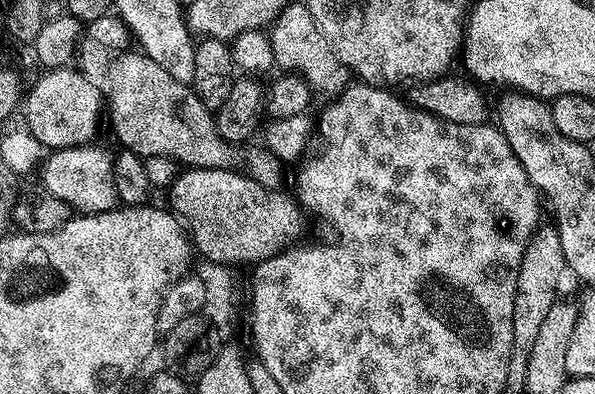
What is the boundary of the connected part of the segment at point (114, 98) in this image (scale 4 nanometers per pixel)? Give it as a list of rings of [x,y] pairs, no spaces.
[[[129,50],[125,52],[124,55],[119,56],[118,59],[112,63],[112,67],[108,69],[108,75],[106,77],[106,85],[107,84],[108,92],[106,88],[106,116],[107,119],[108,116],[112,119],[112,128],[116,131],[117,138],[120,139],[121,145],[119,145],[119,147],[121,149],[133,152],[133,154],[143,158],[147,158],[149,156],[169,156],[172,160],[177,161],[188,168],[221,168],[227,172],[242,172],[244,175],[250,177],[254,182],[258,182],[267,188],[279,189],[281,185],[283,185],[280,183],[284,180],[284,169],[286,168],[279,157],[273,154],[271,149],[265,146],[259,146],[259,148],[248,148],[252,146],[232,144],[226,138],[222,138],[222,134],[218,134],[218,130],[216,129],[216,121],[213,113],[211,111],[201,109],[200,100],[196,97],[196,94],[192,91],[191,87],[178,81],[178,79],[174,78],[169,71],[164,70],[162,66],[158,66],[158,64],[154,62],[153,58],[146,56],[143,51]]]

